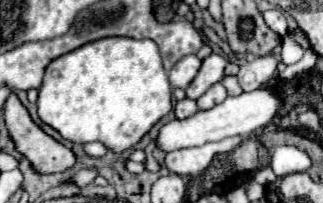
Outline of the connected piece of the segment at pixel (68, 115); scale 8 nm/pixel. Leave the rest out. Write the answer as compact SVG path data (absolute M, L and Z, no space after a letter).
M107 37L55 59L37 99L39 117L71 143L101 141L109 151L133 149L171 109L171 85L151 39Z

